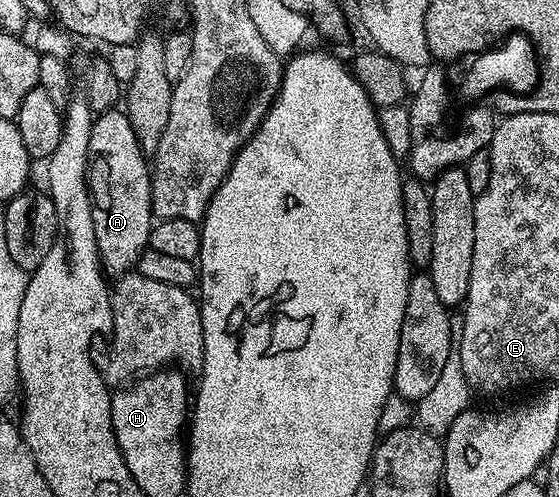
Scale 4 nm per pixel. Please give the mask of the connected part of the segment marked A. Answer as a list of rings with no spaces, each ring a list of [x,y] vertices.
[[[120,108],[96,114],[91,127],[91,147],[89,148],[89,195],[93,198],[93,222],[97,240],[99,264],[106,274],[120,275],[128,273],[137,264],[149,243],[155,218],[153,215],[153,183],[151,165],[147,154],[141,149],[141,141],[131,127],[129,116]]]

